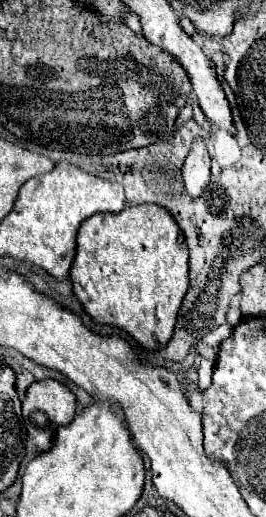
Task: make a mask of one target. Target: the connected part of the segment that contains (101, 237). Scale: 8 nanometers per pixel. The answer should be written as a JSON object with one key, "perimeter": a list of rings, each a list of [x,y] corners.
{"perimeter":[[[154,204],[128,206],[120,214],[98,214],[88,218],[78,230],[76,244],[76,258],[70,270],[72,292],[92,322],[124,330],[148,352],[164,348],[172,338],[180,304],[190,286],[188,248],[174,218]]]}

